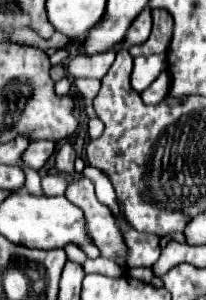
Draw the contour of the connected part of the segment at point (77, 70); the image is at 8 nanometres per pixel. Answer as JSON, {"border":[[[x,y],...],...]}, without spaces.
{"border":[[[114,48],[106,50],[106,52],[100,52],[100,54],[94,54],[94,56],[76,54],[68,62],[68,74],[75,79],[104,78],[106,72],[110,70],[112,62],[114,62],[114,56],[116,56]]]}

